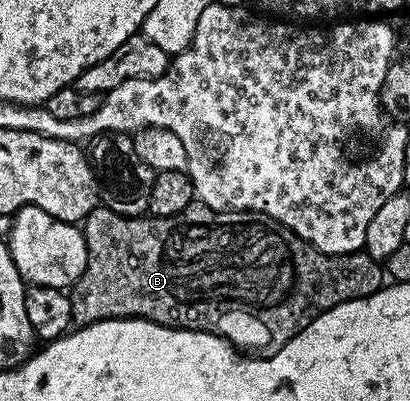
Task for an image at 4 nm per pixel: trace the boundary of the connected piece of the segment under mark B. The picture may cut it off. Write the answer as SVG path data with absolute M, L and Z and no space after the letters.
M195 202L175 216L121 216L99 206L86 215L81 229L88 246L88 262L69 293L74 324L78 326L101 320L151 320L169 328L215 332L235 349L250 354L273 354L320 313L340 306L340 302L364 298L384 284L379 261L364 250L329 256L262 212L217 212Z

